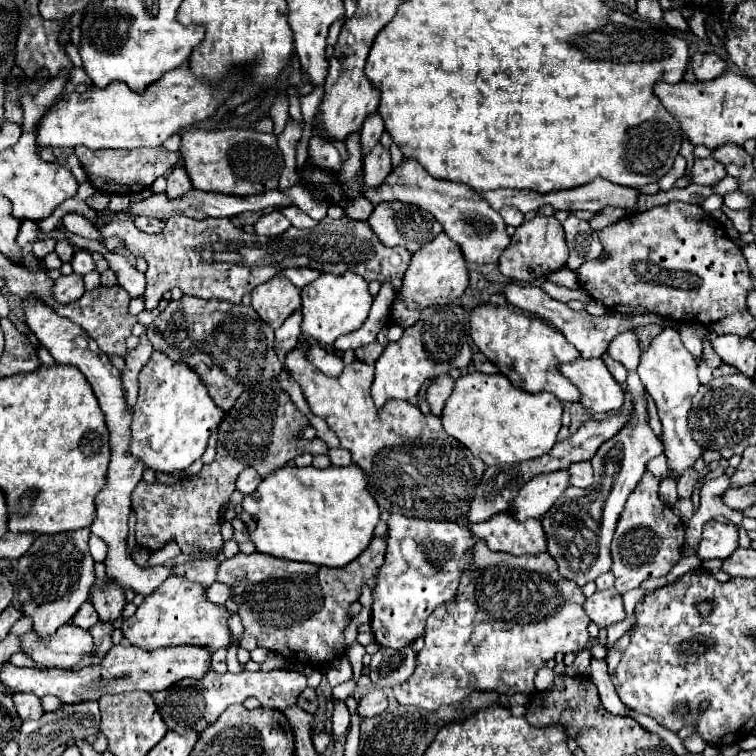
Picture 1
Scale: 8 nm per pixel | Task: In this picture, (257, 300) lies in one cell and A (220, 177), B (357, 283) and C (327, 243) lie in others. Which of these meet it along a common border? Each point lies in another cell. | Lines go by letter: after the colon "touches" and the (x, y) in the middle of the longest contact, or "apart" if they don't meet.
A: apart
B: touches (300, 299)
C: touches (262, 282)

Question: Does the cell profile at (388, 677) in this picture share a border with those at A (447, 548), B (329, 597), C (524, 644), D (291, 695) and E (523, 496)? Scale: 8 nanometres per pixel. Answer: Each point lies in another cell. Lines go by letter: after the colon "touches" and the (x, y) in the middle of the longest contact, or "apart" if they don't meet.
A: touches (394, 648)
B: apart
C: touches (410, 675)
D: apart
E: apart

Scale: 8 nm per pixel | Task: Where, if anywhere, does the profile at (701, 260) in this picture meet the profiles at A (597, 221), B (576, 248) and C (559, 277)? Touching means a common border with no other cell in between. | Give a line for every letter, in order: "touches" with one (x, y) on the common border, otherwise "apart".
A: touches (612, 223)
B: touches (586, 261)
C: touches (577, 278)

